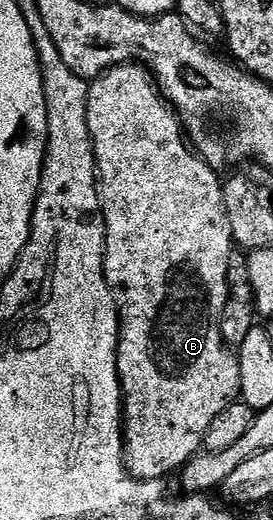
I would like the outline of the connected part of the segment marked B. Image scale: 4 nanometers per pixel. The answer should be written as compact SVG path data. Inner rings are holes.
M129 63L126 65L116 65L114 68L105 71L98 78L95 78L88 87L88 126L90 127L90 135L92 136L92 146L94 147L94 155L96 156L96 171L98 174L98 188L100 191L100 204L104 210L104 278L108 281L108 287L112 291L113 297L116 299L116 307L120 311L120 346L116 352L116 366L118 367L118 375L120 376L120 391L122 394L122 428L124 431L124 468L128 470L131 477L137 477L140 481L163 481L170 478L172 473L184 468L188 464L190 458L201 452L204 444L204 436L210 429L210 425L222 414L226 408L230 407L233 402L240 396L240 359L239 356L229 346L225 345L222 335L220 334L220 316L226 307L226 303L230 299L230 290L228 287L228 260L234 251L234 242L232 240L232 228L226 216L226 207L224 206L224 187L222 177L217 170L211 169L204 162L204 158L200 157L192 148L191 144L186 140L186 134L180 124L180 119L176 115L176 110L164 100L159 89L154 84L154 78L139 63Z

